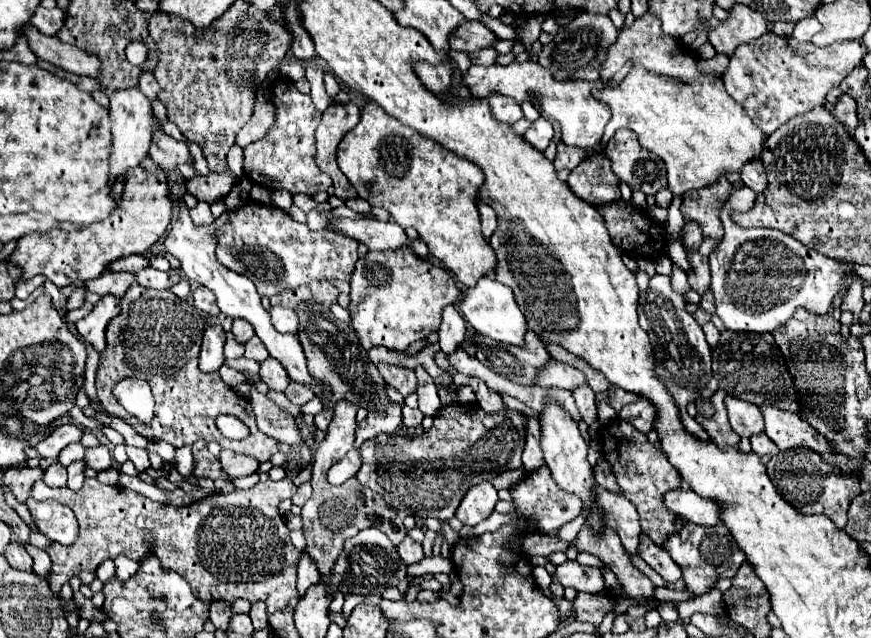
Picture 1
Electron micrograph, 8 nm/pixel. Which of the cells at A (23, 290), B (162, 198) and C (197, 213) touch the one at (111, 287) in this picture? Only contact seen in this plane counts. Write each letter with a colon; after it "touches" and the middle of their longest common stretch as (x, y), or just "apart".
A: apart
B: touches (98, 277)
C: apart

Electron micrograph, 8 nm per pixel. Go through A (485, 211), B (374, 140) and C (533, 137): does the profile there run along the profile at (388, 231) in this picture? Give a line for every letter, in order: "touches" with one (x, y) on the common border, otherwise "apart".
A: apart
B: touches (426, 246)
C: apart

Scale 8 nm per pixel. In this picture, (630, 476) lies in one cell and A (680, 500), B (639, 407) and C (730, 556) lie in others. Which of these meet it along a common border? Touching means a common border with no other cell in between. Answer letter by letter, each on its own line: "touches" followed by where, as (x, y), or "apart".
A: touches (664, 503)
B: touches (624, 420)
C: touches (671, 534)

